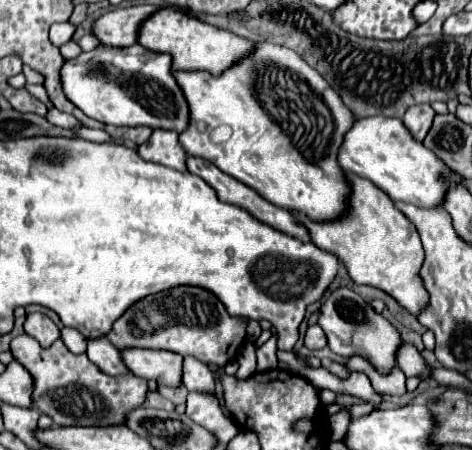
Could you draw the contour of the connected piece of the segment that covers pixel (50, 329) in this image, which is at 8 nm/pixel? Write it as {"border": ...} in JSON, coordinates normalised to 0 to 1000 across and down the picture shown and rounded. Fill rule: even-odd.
{"border":[[[68,696],[68,700],[55,704],[51,736],[59,744],[76,749],[89,771],[106,771],[127,749],[127,731],[110,718],[110,709],[106,704],[93,704],[85,696]]]}

